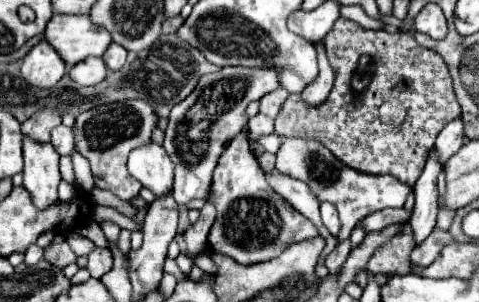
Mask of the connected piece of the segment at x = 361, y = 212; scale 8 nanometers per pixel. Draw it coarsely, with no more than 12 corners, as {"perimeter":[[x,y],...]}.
{"perimeter":[[280,137],[276,169],[336,205],[338,241],[402,207],[410,185],[346,167],[314,139]]}

